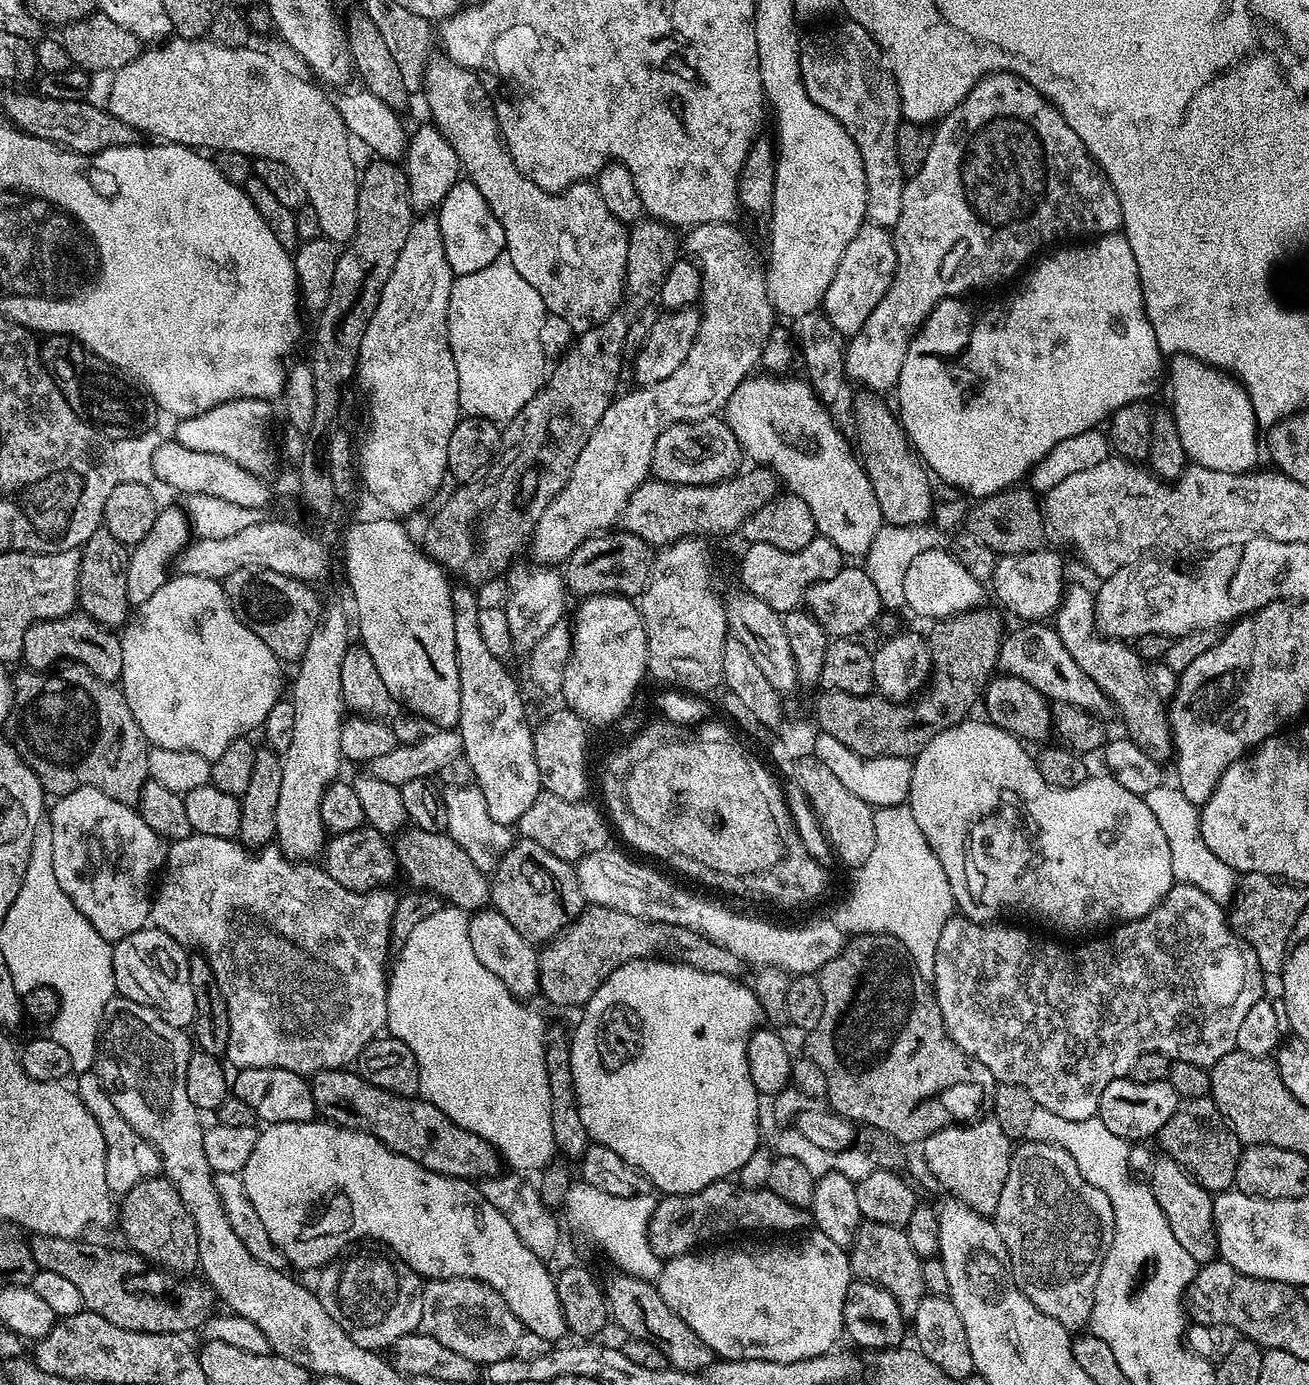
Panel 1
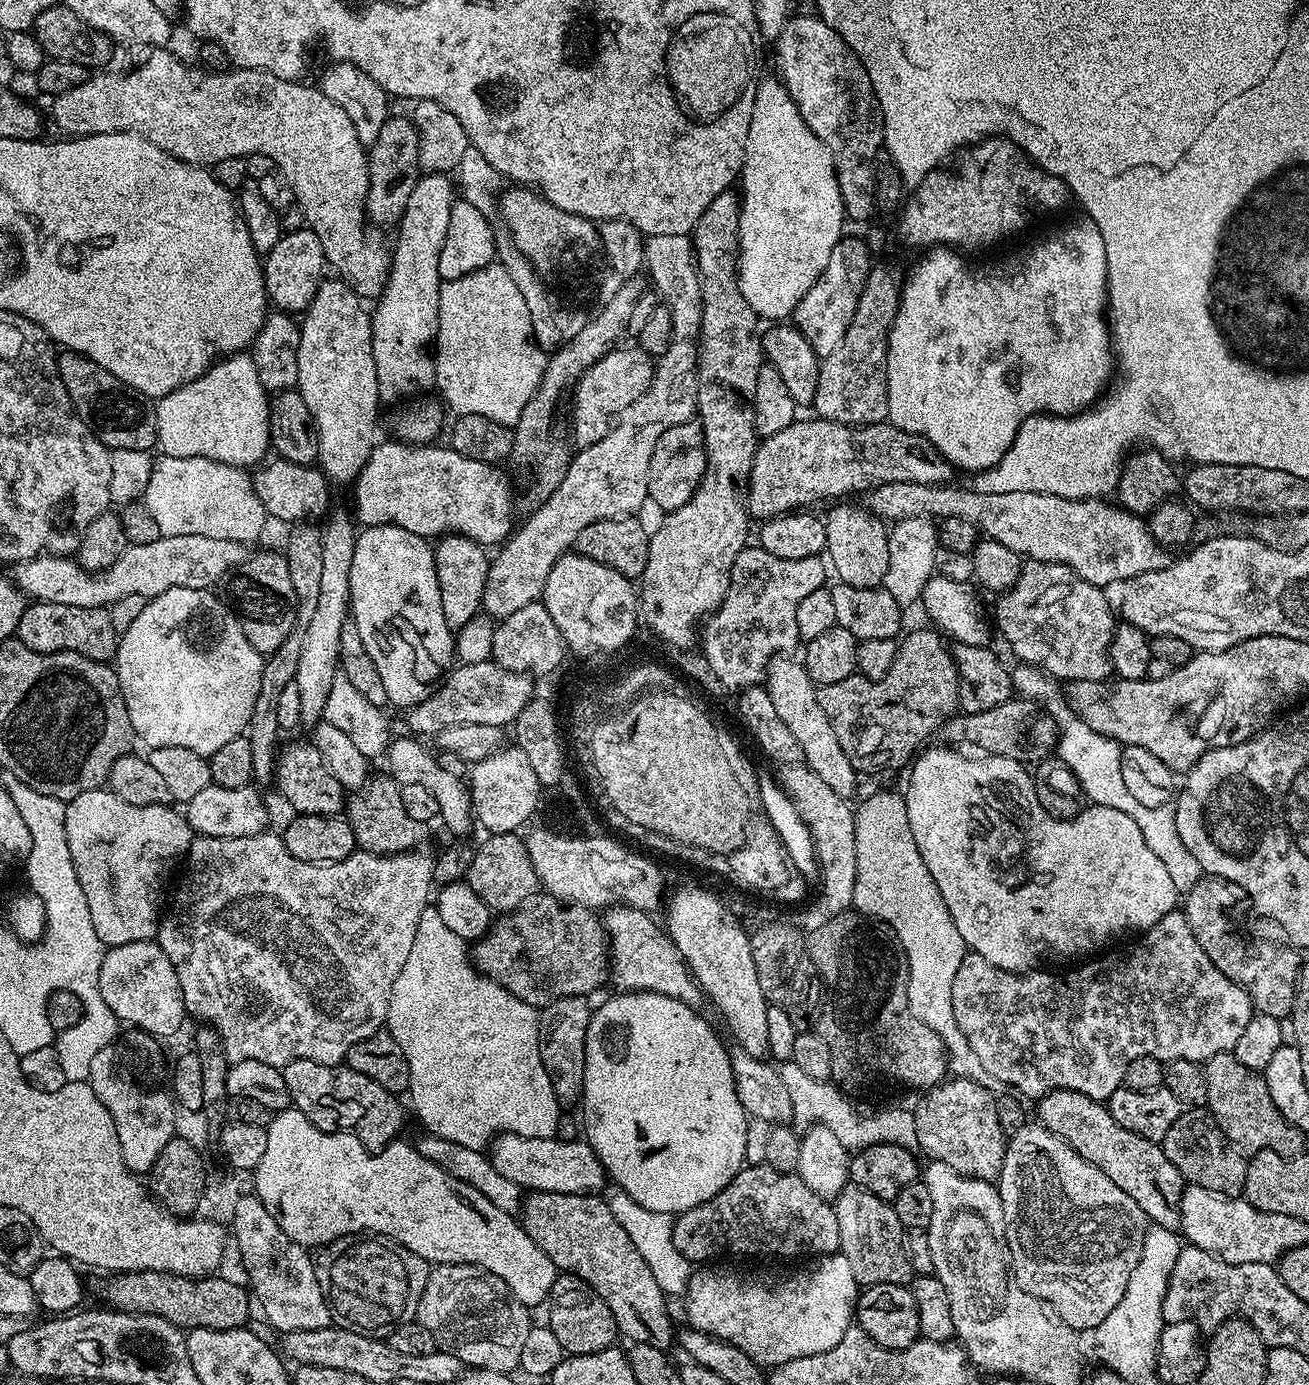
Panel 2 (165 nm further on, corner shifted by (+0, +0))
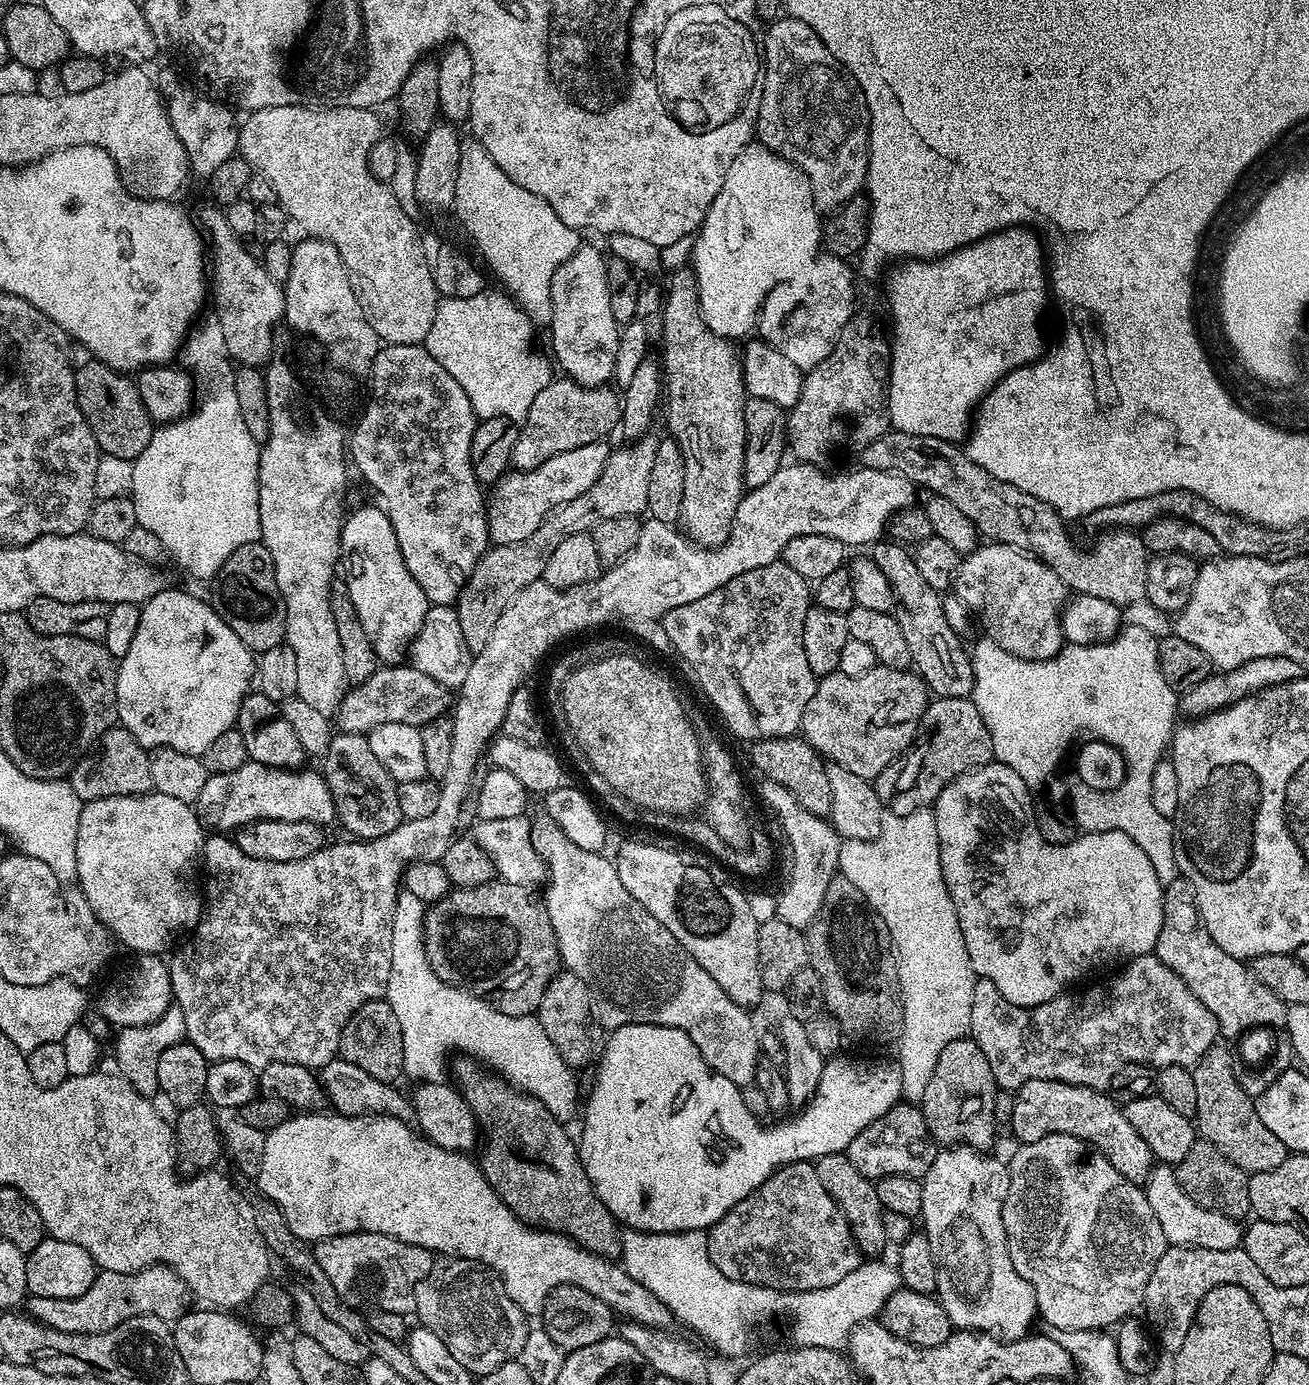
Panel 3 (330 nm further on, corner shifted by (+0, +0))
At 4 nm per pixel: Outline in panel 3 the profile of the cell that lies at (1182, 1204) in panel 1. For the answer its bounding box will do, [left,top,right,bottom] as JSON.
[1010,1080,1154,1185]

